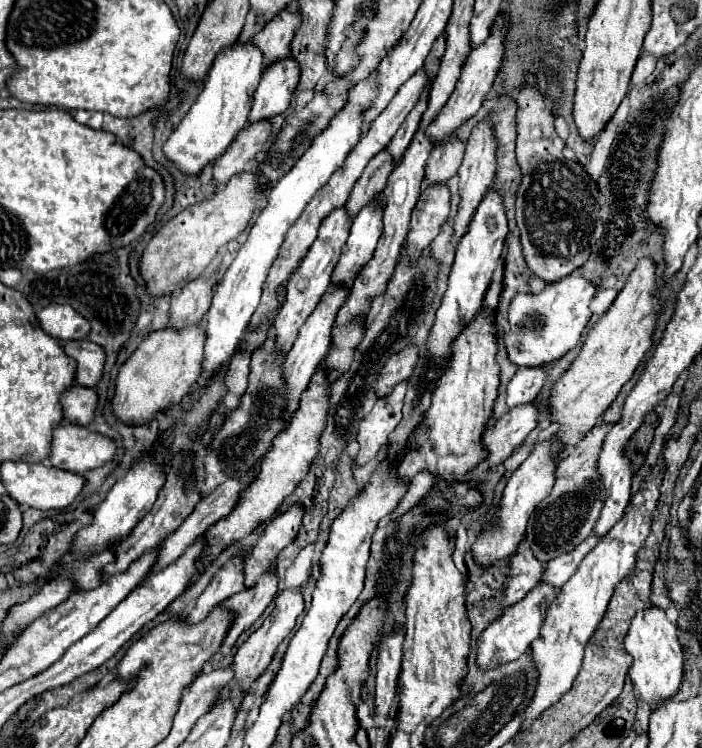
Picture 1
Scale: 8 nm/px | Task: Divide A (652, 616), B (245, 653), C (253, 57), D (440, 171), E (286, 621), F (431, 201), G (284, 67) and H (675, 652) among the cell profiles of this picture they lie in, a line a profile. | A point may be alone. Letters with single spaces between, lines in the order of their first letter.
A H
B E
C
D
F
G

